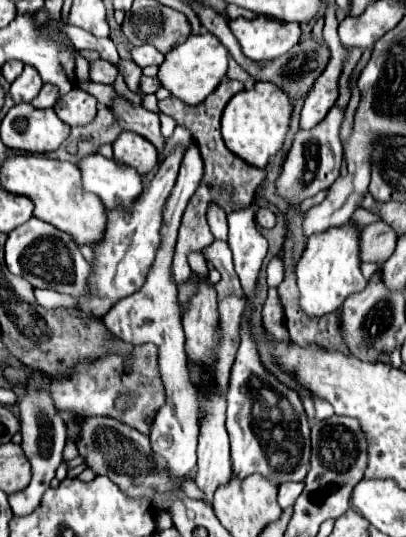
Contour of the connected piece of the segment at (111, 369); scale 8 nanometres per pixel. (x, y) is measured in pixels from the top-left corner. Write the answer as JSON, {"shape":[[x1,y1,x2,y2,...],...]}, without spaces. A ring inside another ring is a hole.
{"shape":[[153,344,137,346,131,356,115,356,107,354,105,358,87,364,87,366,77,366,71,378,65,380,55,380,51,384,53,390,53,402,59,410,71,410,75,418,67,424,69,436,75,440,79,432,79,420,85,416,111,416,117,418,119,422,125,422,143,434,149,434,151,422,161,408,161,402,165,402,165,392,161,386,159,378,159,368,157,368,157,348],[125,368,131,368,131,374,125,374],[129,394,131,396,131,406,127,410,117,410,115,400,117,396]]}

